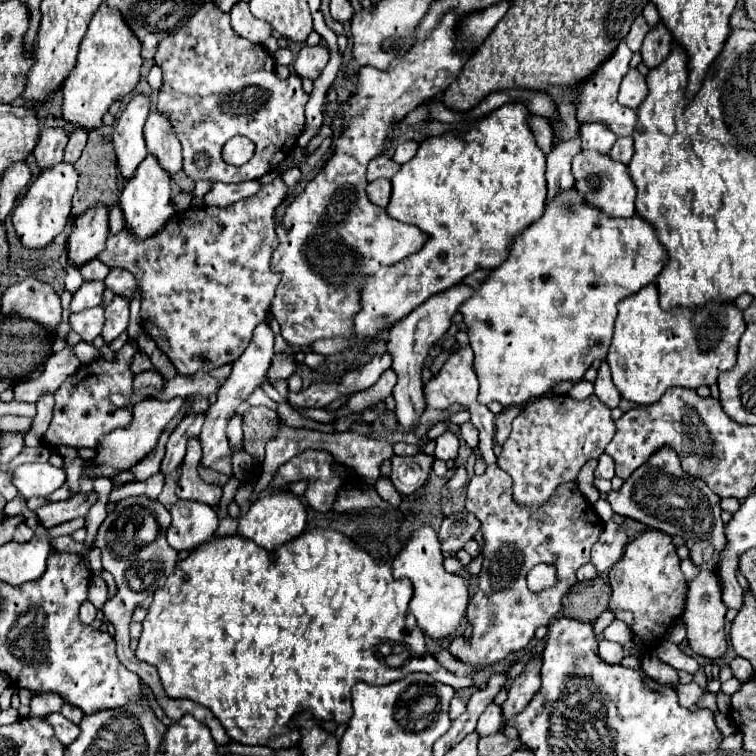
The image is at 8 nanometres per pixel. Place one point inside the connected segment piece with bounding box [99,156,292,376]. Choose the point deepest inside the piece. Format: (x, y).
(206, 282)

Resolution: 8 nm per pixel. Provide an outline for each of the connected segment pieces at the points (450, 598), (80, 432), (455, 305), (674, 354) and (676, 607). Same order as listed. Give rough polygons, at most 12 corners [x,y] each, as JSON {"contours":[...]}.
{"contours":[[[419,526],[393,560],[413,582],[409,614],[431,640],[465,622],[469,580],[443,568],[437,530]],[[129,338],[83,364],[55,392],[49,446],[97,448],[131,424]],[[467,284],[431,296],[389,332],[395,414],[417,430],[425,412],[421,370],[447,334]],[[657,284],[617,304],[607,354],[623,398],[653,404],[735,366],[733,300],[663,310]],[[645,530],[609,570],[609,610],[661,640],[687,584],[667,532]]]}

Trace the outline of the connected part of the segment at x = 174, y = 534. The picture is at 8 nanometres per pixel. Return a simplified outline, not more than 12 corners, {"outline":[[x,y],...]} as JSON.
{"outline":[[197,500],[171,507],[169,546],[193,550],[213,538],[217,512]]}

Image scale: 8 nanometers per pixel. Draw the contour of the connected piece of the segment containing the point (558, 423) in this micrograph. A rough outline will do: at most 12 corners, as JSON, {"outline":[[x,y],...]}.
{"outline":[[545,394],[527,404],[497,464],[513,500],[541,508],[599,458],[611,408]]}

